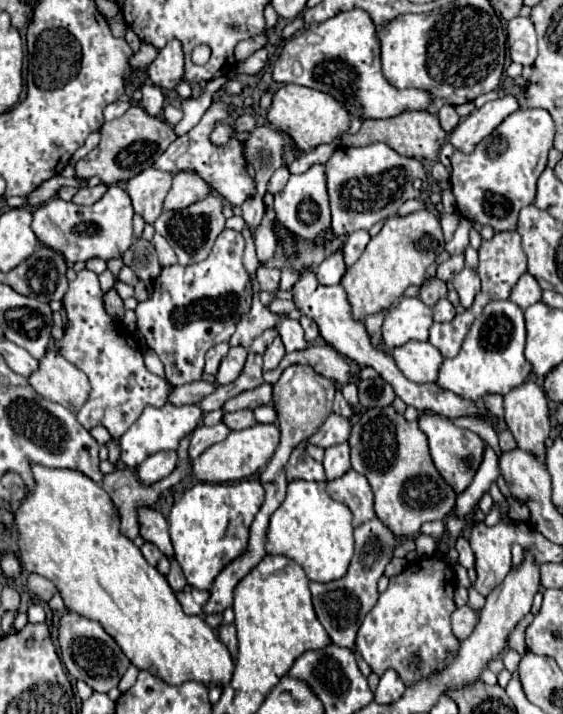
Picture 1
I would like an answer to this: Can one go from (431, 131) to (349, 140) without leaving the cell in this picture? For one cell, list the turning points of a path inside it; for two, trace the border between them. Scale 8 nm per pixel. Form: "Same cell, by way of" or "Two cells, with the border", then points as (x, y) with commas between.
Same cell, by way of (419, 132), (409, 122)

